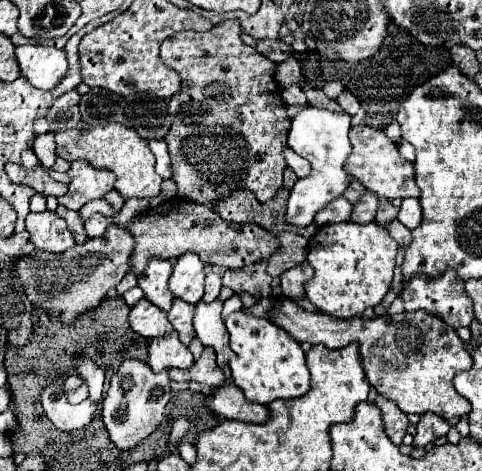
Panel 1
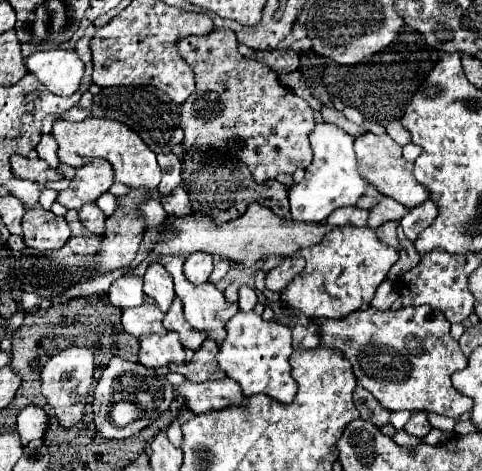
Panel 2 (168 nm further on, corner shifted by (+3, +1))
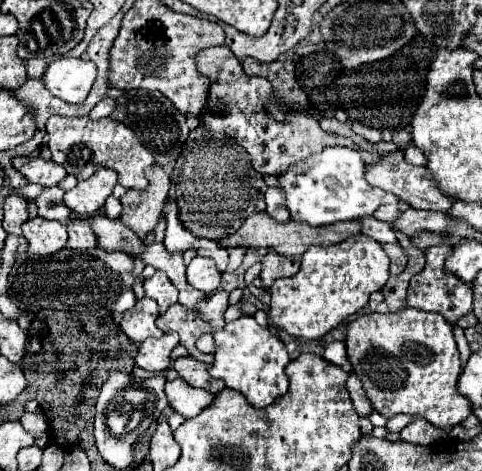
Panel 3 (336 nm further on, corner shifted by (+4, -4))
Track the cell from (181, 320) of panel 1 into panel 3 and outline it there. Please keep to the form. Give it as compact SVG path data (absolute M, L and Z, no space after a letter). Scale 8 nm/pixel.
M219 290L207 296L199 304L199 310L183 310L183 306L173 304L163 316L157 318L157 328L161 328L163 332L177 332L181 338L181 344L189 350L191 356L203 362L213 362L211 356L201 354L195 348L195 340L205 332L213 334L217 328L225 326L223 314L229 306L227 298L229 294L225 290Z

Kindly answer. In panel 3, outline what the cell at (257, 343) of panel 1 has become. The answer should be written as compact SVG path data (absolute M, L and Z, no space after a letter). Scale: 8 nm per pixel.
M243 316L235 322L225 324L213 334L215 340L215 362L211 368L213 378L221 378L227 388L241 392L255 408L267 408L279 396L287 394L289 378L285 366L289 364L289 354L285 344L273 336L267 328L259 326L253 316Z

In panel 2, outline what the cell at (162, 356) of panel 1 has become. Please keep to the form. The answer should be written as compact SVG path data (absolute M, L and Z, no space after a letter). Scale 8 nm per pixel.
M176 333L148 335L140 341L140 363L144 367L166 367L172 361L184 363L184 347Z

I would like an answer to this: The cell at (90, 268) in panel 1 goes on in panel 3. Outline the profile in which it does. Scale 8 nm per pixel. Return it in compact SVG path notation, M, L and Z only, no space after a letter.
M157 164L151 170L147 170L147 180L149 180L149 186L145 190L141 192L127 190L121 196L123 212L119 220L127 228L131 228L139 238L147 238L157 226L169 186L171 186L167 172Z

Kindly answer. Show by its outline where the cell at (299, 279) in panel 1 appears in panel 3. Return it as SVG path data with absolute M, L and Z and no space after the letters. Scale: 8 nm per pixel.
M267 252L263 258L263 272L261 272L261 282L263 290L269 290L275 280L295 276L299 272L299 260L297 258L283 258L275 252Z

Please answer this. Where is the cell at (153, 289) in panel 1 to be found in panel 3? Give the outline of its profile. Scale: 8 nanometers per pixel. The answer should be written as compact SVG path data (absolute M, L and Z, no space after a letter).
M157 270L151 278L147 278L145 284L143 284L143 288L145 288L145 296L153 298L159 304L159 312L161 314L171 304L177 302L177 290L175 290L175 286L171 284L171 280L161 270Z

